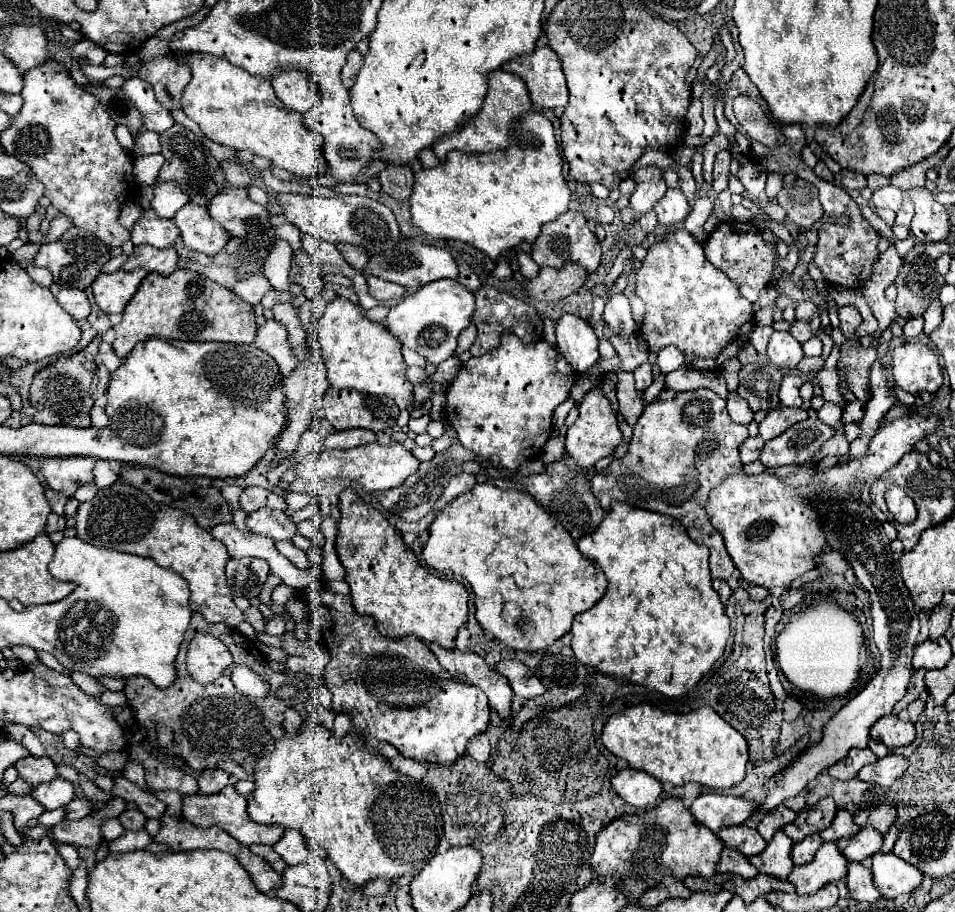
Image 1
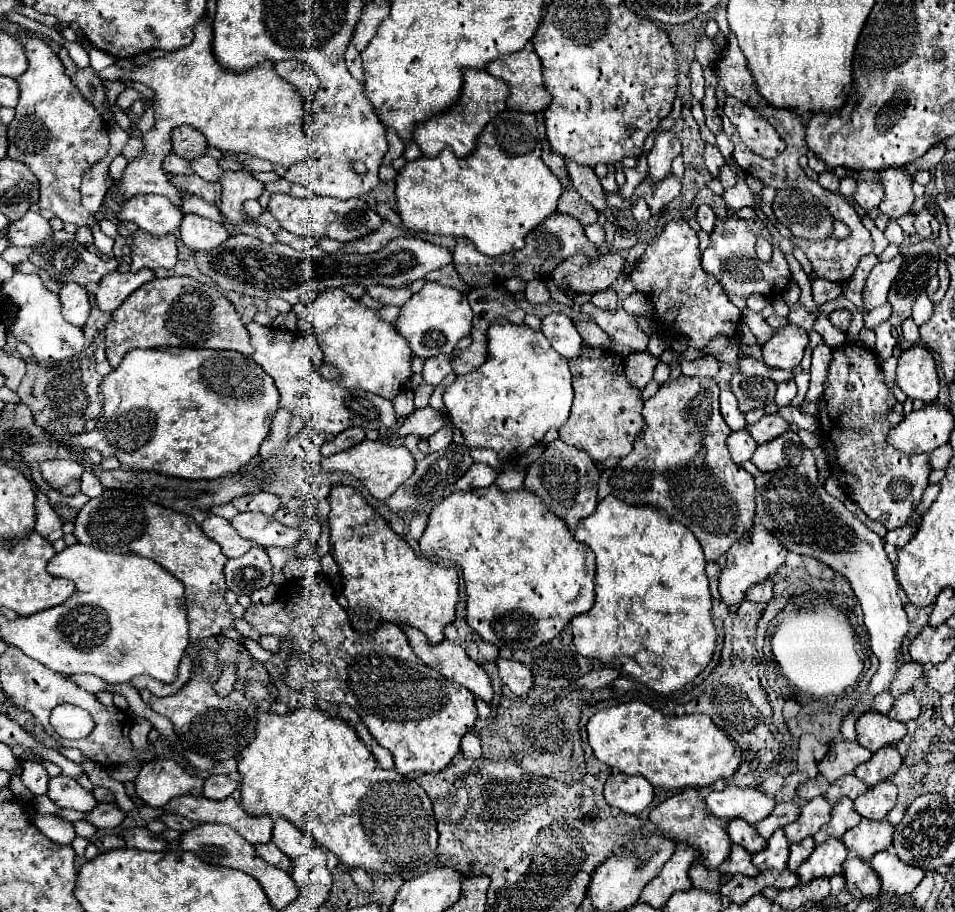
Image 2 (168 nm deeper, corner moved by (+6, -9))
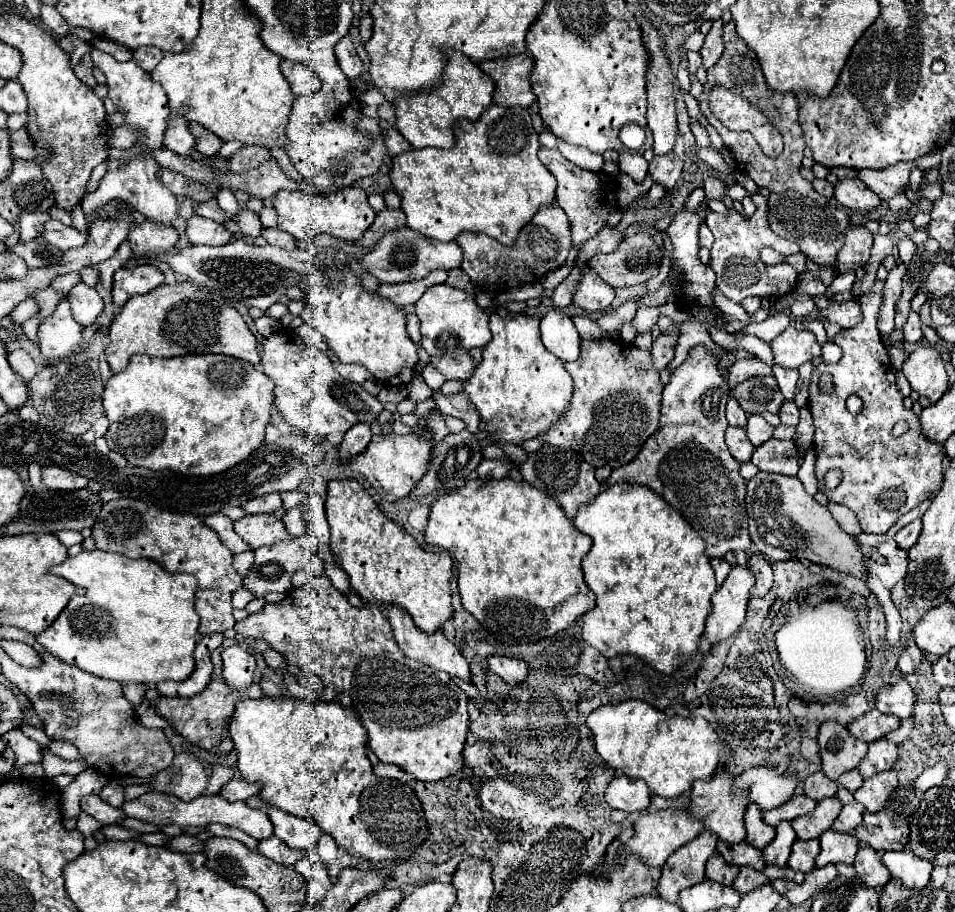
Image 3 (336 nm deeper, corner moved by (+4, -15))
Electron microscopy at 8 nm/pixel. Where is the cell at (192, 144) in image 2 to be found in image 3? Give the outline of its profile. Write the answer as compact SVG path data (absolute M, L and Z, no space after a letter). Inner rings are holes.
M190 124L190 132L196 140L200 140L200 154L204 156L214 156L222 142L218 140L218 136L212 136L212 132L208 132L206 128L200 128L200 124Z

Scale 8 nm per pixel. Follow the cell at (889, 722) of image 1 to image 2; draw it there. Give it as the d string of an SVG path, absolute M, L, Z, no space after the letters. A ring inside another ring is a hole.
M866 712L856 722L856 740L870 752L898 742L904 734L906 726L902 722L894 722L880 712Z

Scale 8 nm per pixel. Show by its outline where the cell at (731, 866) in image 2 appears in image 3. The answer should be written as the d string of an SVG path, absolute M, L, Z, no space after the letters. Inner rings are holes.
M742 842L736 848L728 848L728 844L718 844L718 852L724 856L726 864L734 866L750 866L754 870L764 870L764 860L762 852L758 848L752 848L750 844Z

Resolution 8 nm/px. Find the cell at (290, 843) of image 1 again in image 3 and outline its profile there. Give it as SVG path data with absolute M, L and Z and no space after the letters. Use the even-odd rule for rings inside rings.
M268 808L268 816L274 824L274 836L280 838L288 848L308 852L314 850L320 838L320 828L312 820L292 816L280 808Z

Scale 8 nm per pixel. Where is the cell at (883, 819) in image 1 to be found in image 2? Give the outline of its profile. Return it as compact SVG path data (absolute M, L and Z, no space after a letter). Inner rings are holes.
M890 780L878 782L878 786L872 786L862 794L862 798L854 800L854 808L860 816L882 820L890 812L890 808L896 802L896 786Z

